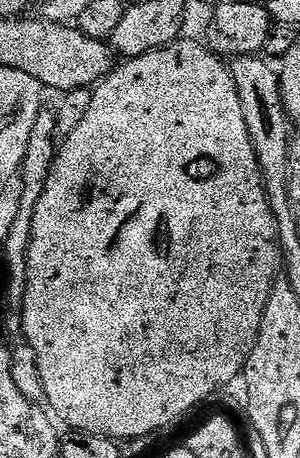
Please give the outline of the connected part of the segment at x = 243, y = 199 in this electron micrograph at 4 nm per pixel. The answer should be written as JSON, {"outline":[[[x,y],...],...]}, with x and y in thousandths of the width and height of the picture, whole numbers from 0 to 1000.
{"outline":[[[617,87],[580,92],[520,114],[493,114],[463,127],[423,127],[403,140],[383,142],[367,164],[310,190],[307,227],[293,234],[293,247],[280,253],[273,269],[237,293],[203,303],[180,338],[180,356],[160,376],[160,393],[147,402],[147,419],[133,426],[133,445],[120,445],[120,463],[107,472],[107,520],[93,533],[93,568],[87,570],[87,620],[70,635],[77,642],[67,721],[87,727],[83,753],[100,755],[120,782],[120,795],[133,803],[133,830],[147,830],[147,856],[153,858],[150,876],[167,878],[170,886],[163,893],[197,915],[207,910],[233,928],[230,937],[247,943],[330,948],[383,961],[523,950],[527,939],[547,937],[563,921],[613,910],[643,886],[667,884],[683,869],[707,867],[737,843],[760,841],[790,817],[797,823],[810,814],[820,779],[833,773],[833,762],[847,758],[847,745],[867,725],[880,664],[893,664],[893,646],[930,614],[933,583],[943,572],[940,539],[927,533],[927,491],[907,472],[907,454],[893,445],[887,400],[873,393],[867,358],[840,323],[840,297],[827,297],[827,269],[813,262],[813,236],[800,231],[800,201],[787,201],[787,183],[767,164],[763,142],[730,120],[707,116],[670,90],[617,92]]]}

